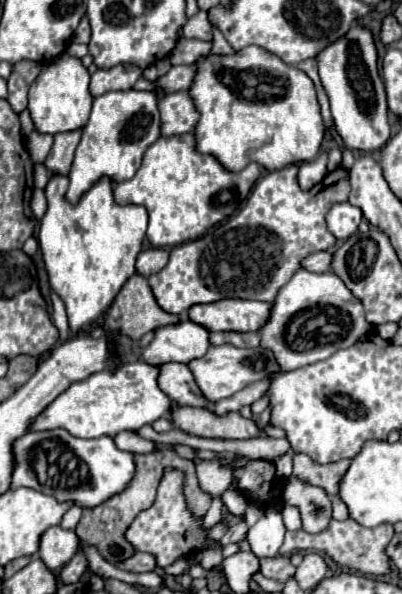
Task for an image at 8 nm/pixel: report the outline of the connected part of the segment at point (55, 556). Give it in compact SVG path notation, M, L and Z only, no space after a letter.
M51 526L49 530L45 530L45 534L41 534L41 546L37 554L45 562L45 566L49 566L49 570L55 572L61 570L61 566L65 566L65 562L73 558L73 554L77 552L77 544L79 538L73 530Z

